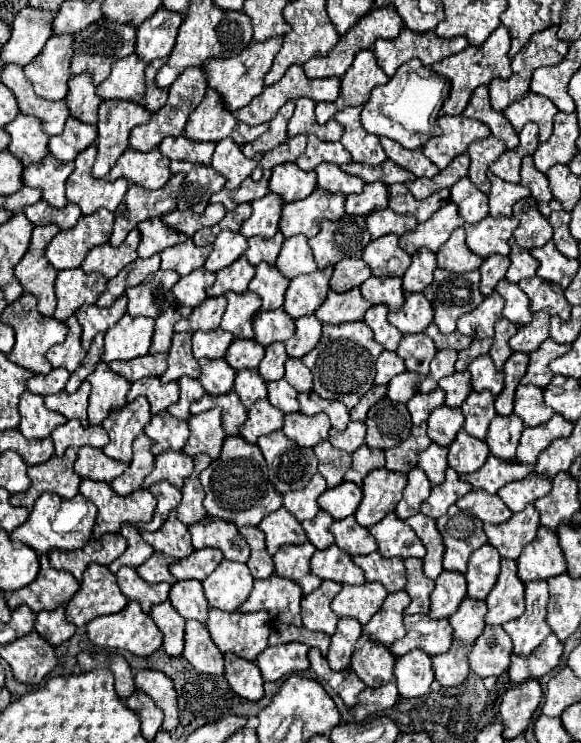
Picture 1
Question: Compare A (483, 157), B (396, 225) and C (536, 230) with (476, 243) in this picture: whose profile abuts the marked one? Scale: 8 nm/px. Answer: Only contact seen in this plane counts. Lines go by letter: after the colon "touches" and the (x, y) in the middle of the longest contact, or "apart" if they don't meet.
A: apart
B: apart
C: touches (518, 224)

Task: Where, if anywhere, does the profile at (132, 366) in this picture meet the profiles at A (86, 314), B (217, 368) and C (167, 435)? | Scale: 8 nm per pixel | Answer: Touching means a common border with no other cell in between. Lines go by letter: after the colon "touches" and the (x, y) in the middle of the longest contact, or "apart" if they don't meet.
A: apart
B: apart
C: apart

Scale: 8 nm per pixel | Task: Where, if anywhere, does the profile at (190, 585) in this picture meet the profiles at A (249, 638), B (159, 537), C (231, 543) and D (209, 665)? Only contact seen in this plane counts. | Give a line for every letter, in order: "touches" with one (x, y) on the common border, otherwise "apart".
A: touches (207, 614)
B: apart
C: apart
D: touches (196, 620)

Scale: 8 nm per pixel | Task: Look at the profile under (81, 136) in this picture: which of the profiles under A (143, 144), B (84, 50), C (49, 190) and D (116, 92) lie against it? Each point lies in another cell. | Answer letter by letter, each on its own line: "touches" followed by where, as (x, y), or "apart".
A: apart
B: apart
C: touches (60, 160)
D: apart

